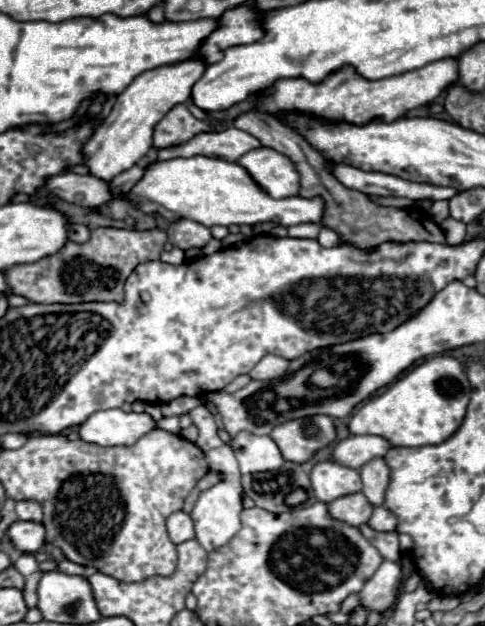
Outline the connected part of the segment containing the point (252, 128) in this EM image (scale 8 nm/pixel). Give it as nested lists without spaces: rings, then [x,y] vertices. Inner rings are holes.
[[[251,109],[243,115],[239,115],[233,125],[237,129],[243,129],[247,133],[251,133],[253,137],[257,137],[265,147],[271,147],[283,155],[287,155],[299,175],[301,175],[301,197],[305,199],[313,199],[313,197],[321,197],[325,203],[325,211],[323,211],[323,227],[333,229],[341,243],[347,243],[359,251],[367,251],[371,253],[375,247],[379,247],[381,243],[409,243],[409,241],[429,241],[429,243],[445,243],[445,235],[441,231],[441,227],[433,221],[433,231],[429,231],[425,227],[425,217],[413,209],[393,209],[393,207],[381,207],[375,205],[373,201],[369,201],[367,195],[359,193],[359,191],[351,191],[347,187],[343,187],[329,171],[329,165],[325,161],[325,157],[321,157],[309,143],[307,139],[303,139],[299,135],[299,131],[291,129],[289,125],[281,123],[277,117],[265,115],[257,109]],[[343,215],[347,215],[347,223],[343,223]]]

